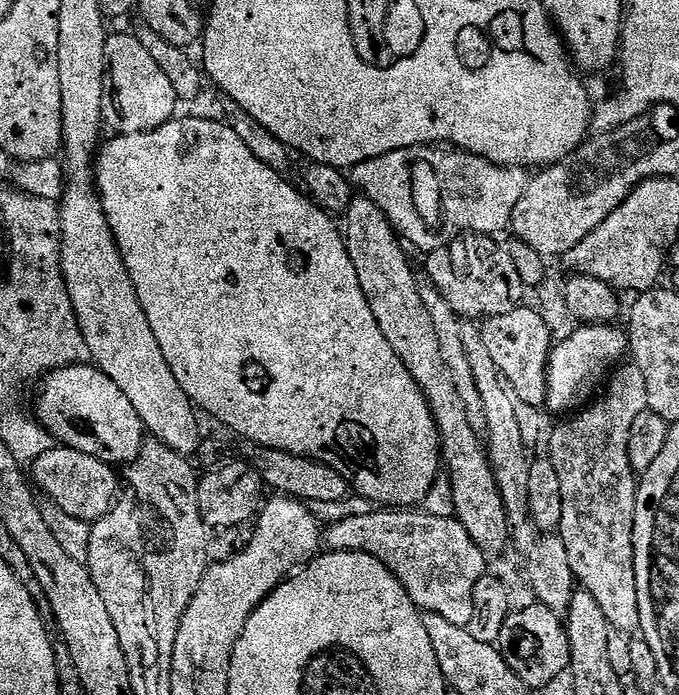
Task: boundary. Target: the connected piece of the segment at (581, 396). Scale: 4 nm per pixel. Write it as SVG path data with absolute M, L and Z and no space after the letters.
M612 322L585 323L577 332L570 333L561 344L559 341L553 347L552 353L548 355L548 382L546 385L549 413L551 413L550 411L569 411L568 413L571 413L573 410L587 405L593 399L593 397L591 398L592 391L600 383L603 385L609 373L625 359L623 356L626 356L629 351L628 334L623 327L615 328L614 325L616 324Z

